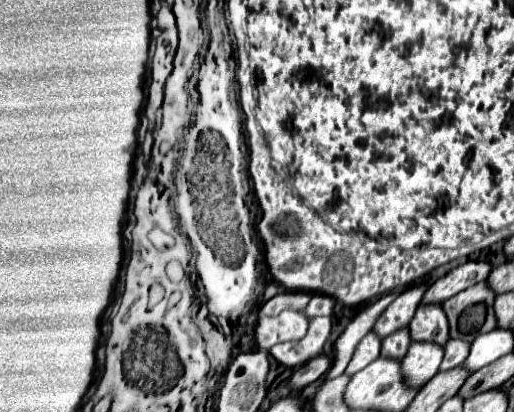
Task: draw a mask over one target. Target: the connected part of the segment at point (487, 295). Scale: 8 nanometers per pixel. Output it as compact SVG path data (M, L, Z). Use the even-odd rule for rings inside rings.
M474 284L474 288L462 290L442 304L450 324L450 338L472 342L476 336L496 328L494 318L494 298L488 284Z

